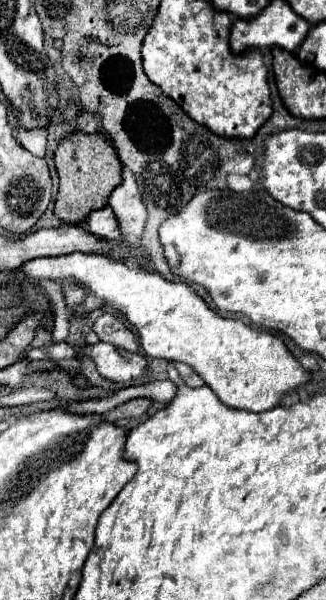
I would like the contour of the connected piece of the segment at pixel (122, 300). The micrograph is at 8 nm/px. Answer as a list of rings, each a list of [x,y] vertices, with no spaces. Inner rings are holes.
[[[67,254],[57,258],[33,258],[27,260],[17,268],[17,276],[25,280],[25,284],[39,286],[43,280],[51,280],[55,284],[63,284],[67,278],[77,280],[85,290],[85,300],[69,310],[69,314],[77,320],[83,320],[87,316],[93,316],[97,312],[103,312],[105,308],[111,308],[127,318],[127,322],[137,330],[141,348],[147,356],[153,358],[165,358],[169,362],[185,362],[191,366],[207,386],[217,394],[217,398],[237,410],[249,410],[249,412],[263,412],[267,408],[273,408],[281,402],[281,396],[285,392],[291,392],[305,384],[309,380],[307,370],[291,356],[287,346],[281,338],[273,336],[271,332],[253,330],[241,320],[223,318],[215,314],[205,300],[185,282],[169,282],[163,276],[155,272],[145,272],[143,268],[127,266],[125,262],[101,256],[101,254]]]

